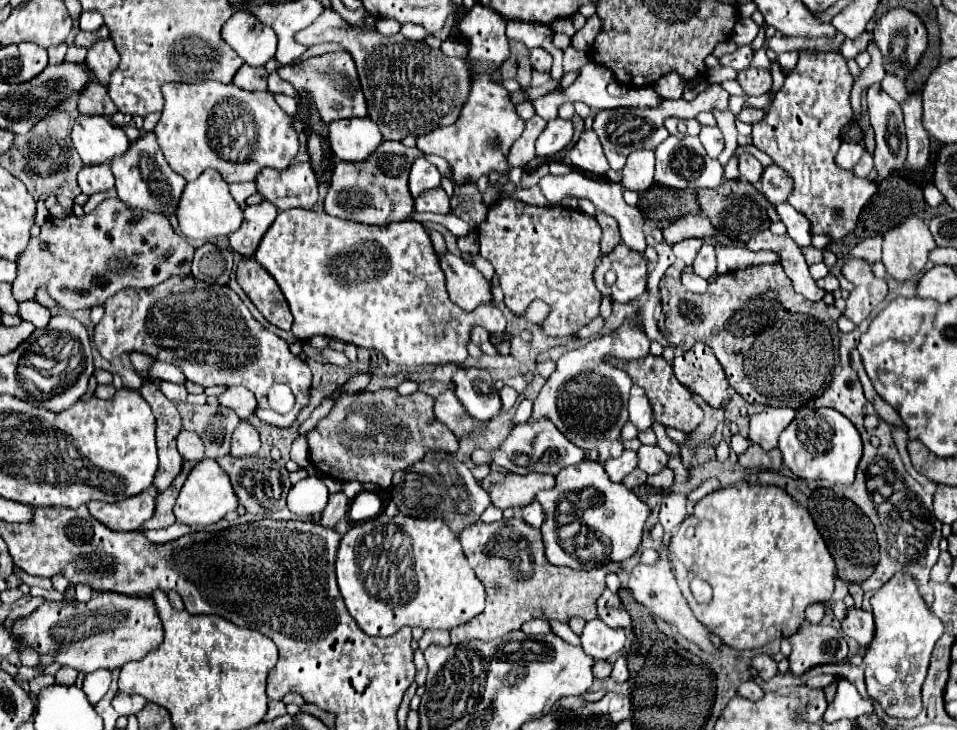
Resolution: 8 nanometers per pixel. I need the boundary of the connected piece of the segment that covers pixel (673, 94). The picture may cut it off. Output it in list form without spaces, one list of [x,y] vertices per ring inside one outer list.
[[[668,72],[664,74],[652,88],[658,96],[662,96],[668,100],[678,100],[682,97],[685,87],[685,81],[681,78],[678,72]]]

